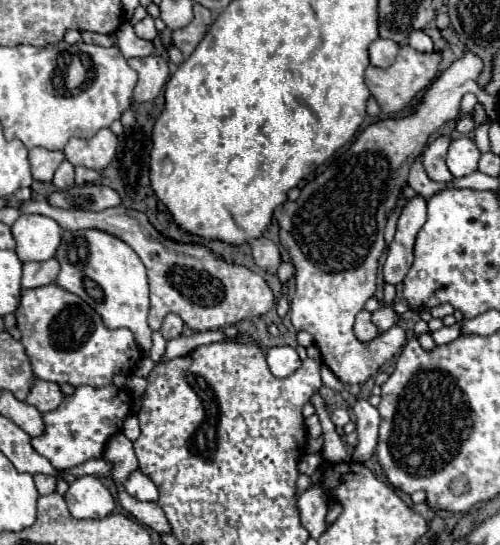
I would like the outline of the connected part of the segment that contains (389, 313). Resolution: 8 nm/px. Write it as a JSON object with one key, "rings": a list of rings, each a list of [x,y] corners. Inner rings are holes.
{"rings":[[[381,301],[379,309],[371,313],[371,321],[377,327],[377,335],[383,335],[385,331],[389,331],[397,323],[397,315],[393,311],[393,305],[387,305],[385,301]]]}

